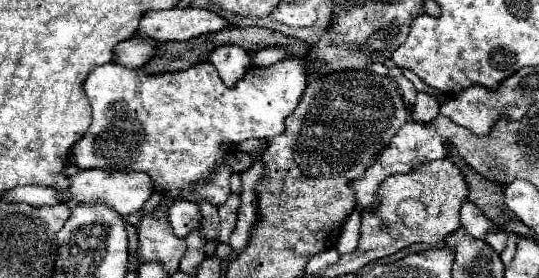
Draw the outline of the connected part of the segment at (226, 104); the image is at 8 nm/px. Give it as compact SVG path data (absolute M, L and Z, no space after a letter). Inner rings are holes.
M285 58L281 62L275 62L267 68L249 68L245 78L235 84L235 88L227 88L223 80L219 78L215 66L211 62L201 62L193 68L187 68L185 72L163 72L163 74L147 74L143 68L129 70L121 64L105 64L97 66L89 72L85 80L85 94L93 108L93 122L85 136L73 146L71 156L73 164L87 170L87 168L117 168L117 170L137 170L145 172L157 182L157 188L167 190L163 202L173 200L173 196L179 196L181 192L189 192L189 184L193 180L201 180L201 176L207 176L213 166L217 168L217 176L209 180L209 184L199 184L197 192L193 192L193 200L207 198L215 206L221 206L229 190L229 168L223 166L223 154L219 146L223 142L239 144L247 138L273 138L283 132L285 118L297 108L301 94L307 86L307 76L303 70L303 64L299 60Z

